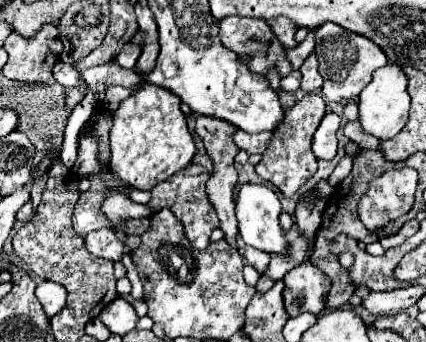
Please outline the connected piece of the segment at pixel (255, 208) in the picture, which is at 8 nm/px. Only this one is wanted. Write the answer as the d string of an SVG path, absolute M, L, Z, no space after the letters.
M245 182L239 188L237 194L237 220L239 220L239 234L243 238L245 244L261 248L265 252L277 252L277 254L285 254L287 248L287 238L285 232L279 226L279 214L281 214L281 202L279 196L273 192L273 188L263 186L263 184L251 184Z

